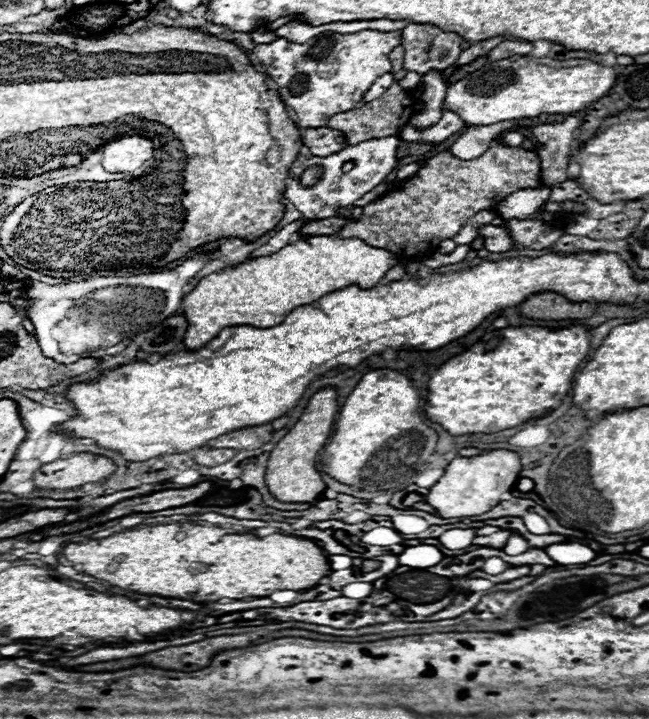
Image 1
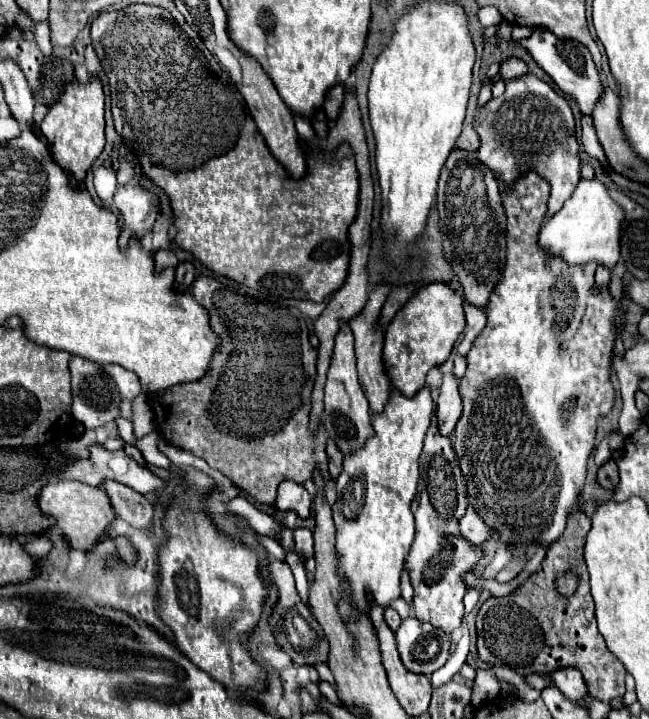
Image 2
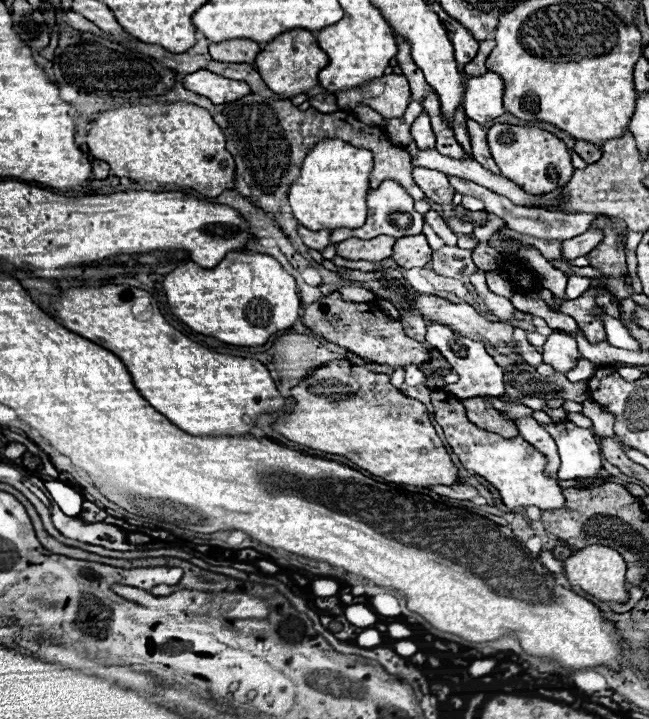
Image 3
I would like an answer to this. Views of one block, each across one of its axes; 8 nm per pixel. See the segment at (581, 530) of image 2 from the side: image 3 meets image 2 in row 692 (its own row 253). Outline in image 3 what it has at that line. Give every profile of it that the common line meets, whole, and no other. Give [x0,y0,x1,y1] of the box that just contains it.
[588,216,626,276]

